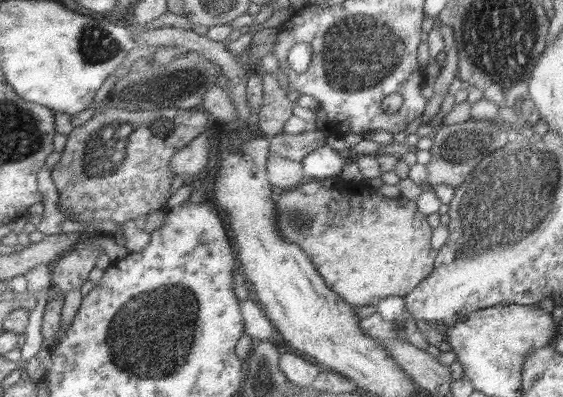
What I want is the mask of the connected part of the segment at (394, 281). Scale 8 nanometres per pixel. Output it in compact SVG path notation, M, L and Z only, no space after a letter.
M308 179L292 191L283 191L275 199L275 224L279 234L297 244L309 256L325 285L351 307L377 305L383 297L406 296L434 268L436 250L429 245L432 229L414 201L401 196L389 198L377 191L339 191L326 188L319 180Z

